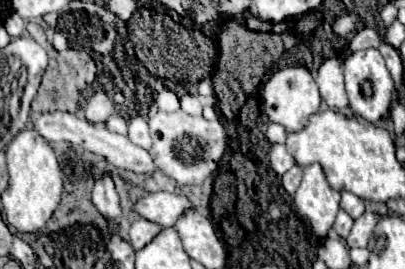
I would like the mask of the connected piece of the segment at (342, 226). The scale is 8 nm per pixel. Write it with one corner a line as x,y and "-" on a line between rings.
339,210
333,230
335,230
335,232
341,236
341,238
347,238
347,234
349,234
351,226
353,226
353,218
351,218
351,216
349,216
345,210

